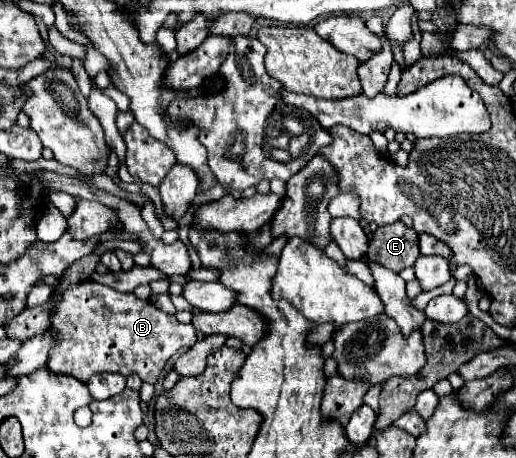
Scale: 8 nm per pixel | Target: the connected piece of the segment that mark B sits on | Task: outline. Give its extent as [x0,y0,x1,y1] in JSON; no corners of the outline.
[46,280,196,384]

